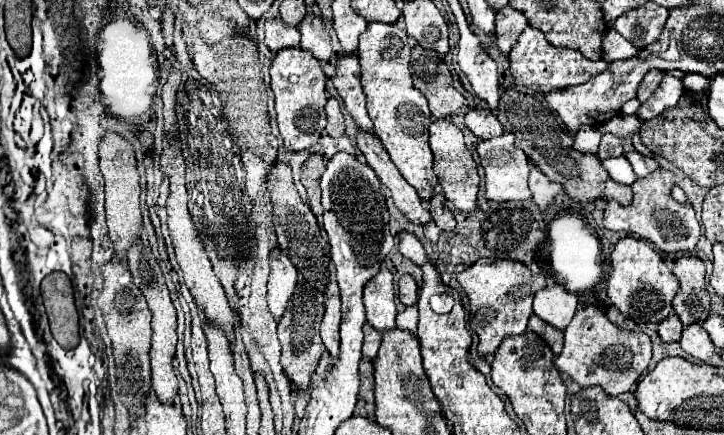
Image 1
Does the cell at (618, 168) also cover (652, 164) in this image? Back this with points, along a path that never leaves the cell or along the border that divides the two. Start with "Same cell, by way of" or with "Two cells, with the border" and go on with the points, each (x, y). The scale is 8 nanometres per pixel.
Two cells, with the border (625, 155), (626, 159), (628, 159), (628, 161), (630, 162), (630, 165), (632, 166), (633, 172), (636, 174), (637, 179)

